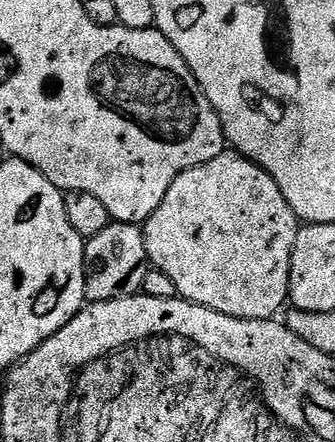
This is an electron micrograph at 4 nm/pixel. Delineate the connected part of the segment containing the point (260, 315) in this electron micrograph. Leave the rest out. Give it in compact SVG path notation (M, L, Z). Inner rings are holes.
M226 151L215 155L215 159L203 163L199 167L191 167L191 171L183 171L183 175L179 175L179 179L175 179L175 183L171 183L171 191L167 191L167 195L163 195L163 203L159 203L159 207L155 207L153 214L145 220L143 232L150 266L163 271L163 275L168 275L172 279L177 288L178 297L207 307L211 311L219 311L223 315L231 315L248 321L267 321L276 318L286 308L289 301L291 251L295 247L298 228L299 222L295 211L291 211L287 199L283 199L283 191L279 191L279 183L275 183L275 179L271 179L271 175L265 169L248 161L242 153Z

